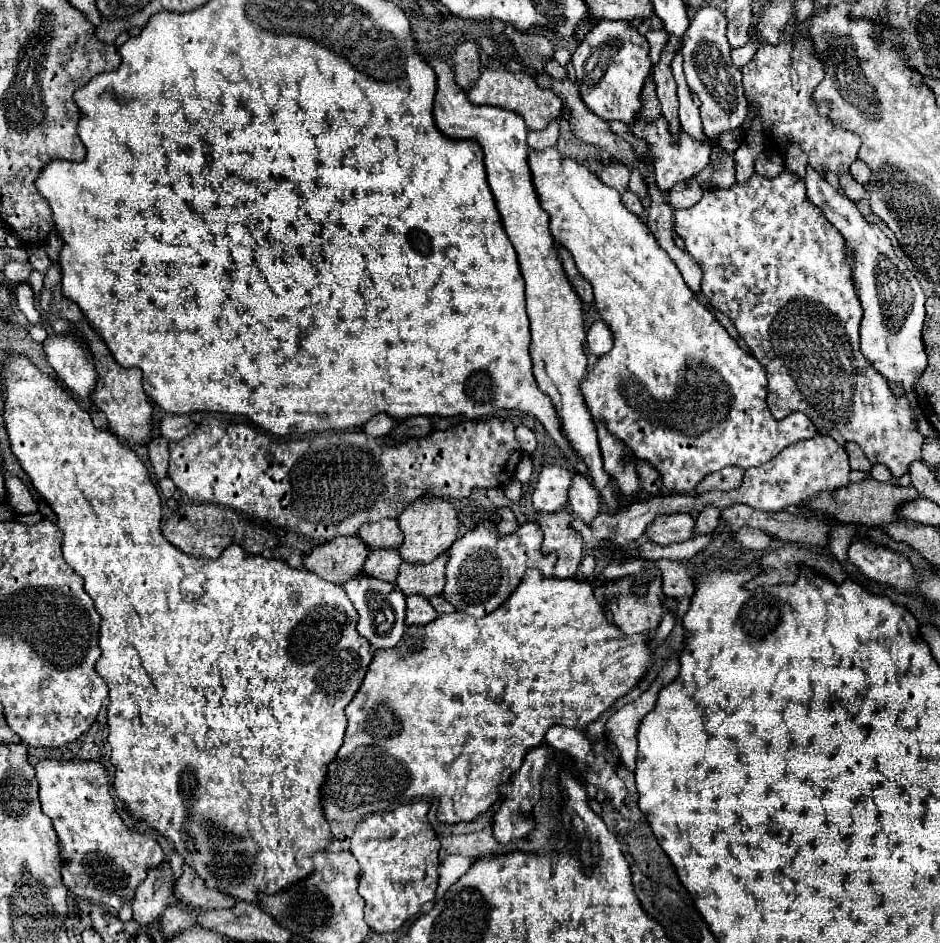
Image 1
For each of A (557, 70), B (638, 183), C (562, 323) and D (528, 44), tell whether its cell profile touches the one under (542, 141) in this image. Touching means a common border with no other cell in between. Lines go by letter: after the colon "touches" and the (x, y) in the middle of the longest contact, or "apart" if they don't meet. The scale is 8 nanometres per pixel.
A: apart
B: apart
C: touches (526, 140)
D: apart

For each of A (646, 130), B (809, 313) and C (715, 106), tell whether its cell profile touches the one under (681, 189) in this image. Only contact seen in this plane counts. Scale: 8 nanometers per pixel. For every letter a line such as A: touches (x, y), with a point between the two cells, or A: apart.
A: touches (680, 181)
B: touches (691, 205)
C: apart

